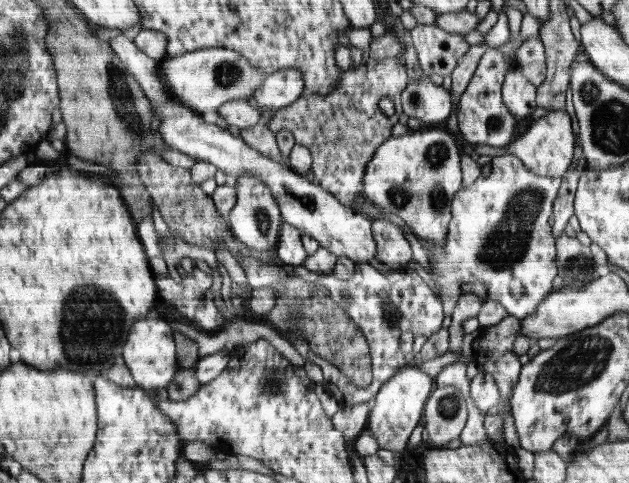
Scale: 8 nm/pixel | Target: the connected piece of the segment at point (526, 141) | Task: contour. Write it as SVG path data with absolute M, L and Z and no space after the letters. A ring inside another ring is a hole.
M566 110L549 111L545 116L532 122L528 130L517 137L517 139L504 147L487 146L487 144L471 144L467 142L462 133L452 134L459 154L467 154L471 159L477 160L480 156L497 157L504 154L513 154L523 161L531 172L544 177L563 177L567 172L573 153L575 153L575 140L573 136L573 126L571 125L571 116Z

